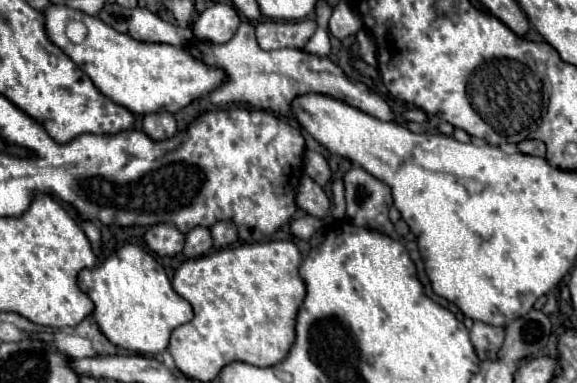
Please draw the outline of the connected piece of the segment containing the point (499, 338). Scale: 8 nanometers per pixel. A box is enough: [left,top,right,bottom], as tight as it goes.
[470,321,504,359]

